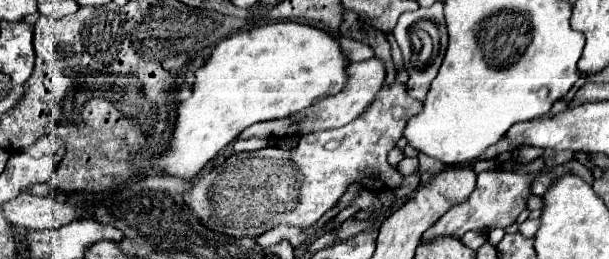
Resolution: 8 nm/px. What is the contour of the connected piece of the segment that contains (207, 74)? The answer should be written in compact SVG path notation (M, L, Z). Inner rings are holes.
M274 22L266 26L256 26L244 32L236 32L216 44L208 62L196 72L196 82L192 86L192 98L180 102L178 122L170 148L150 164L178 178L194 178L204 164L208 164L226 144L230 144L244 128L266 122L288 118L322 98L334 96L344 90L348 78L348 56L344 54L340 40L328 32L300 24L300 22Z

